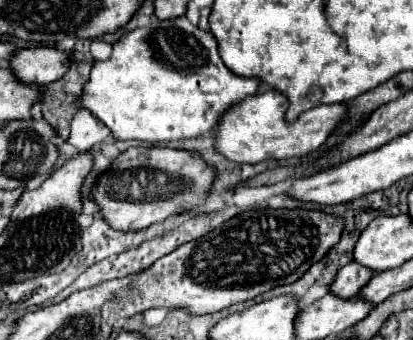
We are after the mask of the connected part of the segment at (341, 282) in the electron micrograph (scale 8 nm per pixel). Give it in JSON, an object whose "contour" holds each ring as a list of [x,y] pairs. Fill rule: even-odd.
{"contour":[[[350,262],[338,272],[336,280],[332,282],[332,292],[340,298],[354,298],[374,274],[376,272],[370,272],[370,268],[358,262]]]}

